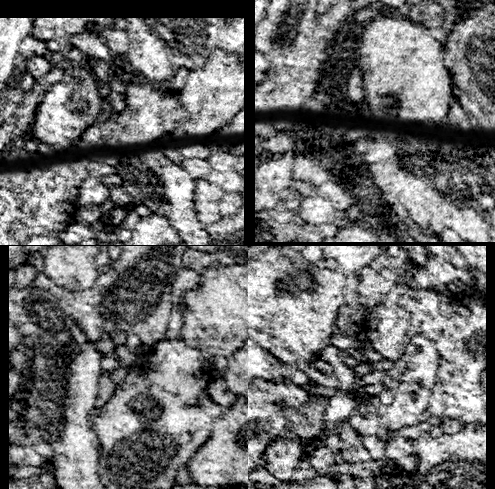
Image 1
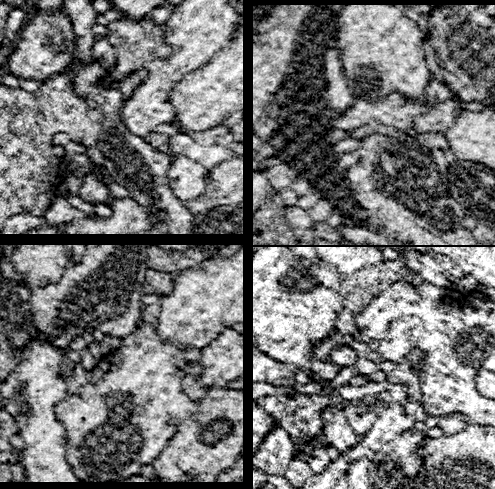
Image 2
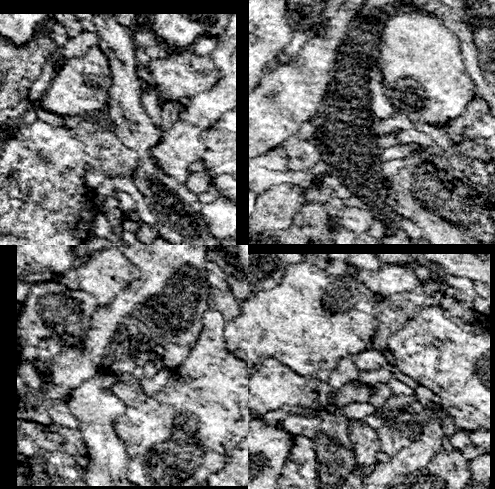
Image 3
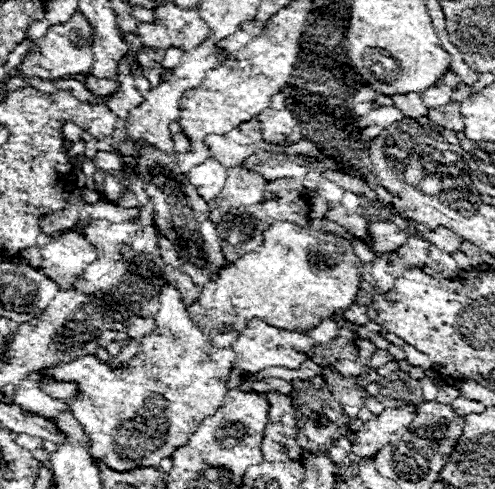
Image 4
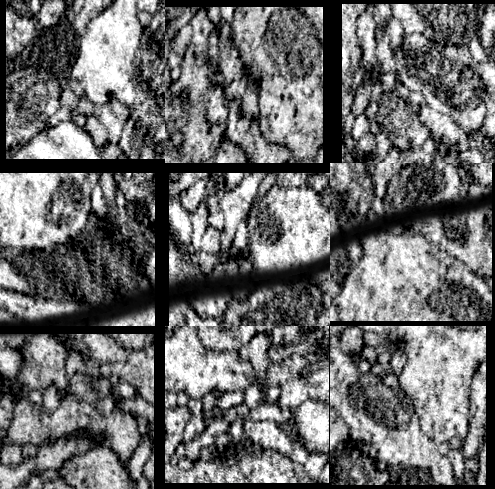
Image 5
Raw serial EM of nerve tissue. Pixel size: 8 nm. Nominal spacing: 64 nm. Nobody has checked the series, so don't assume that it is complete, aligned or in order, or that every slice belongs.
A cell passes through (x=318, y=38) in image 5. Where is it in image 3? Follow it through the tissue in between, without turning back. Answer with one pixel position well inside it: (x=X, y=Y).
(x=477, y=369)

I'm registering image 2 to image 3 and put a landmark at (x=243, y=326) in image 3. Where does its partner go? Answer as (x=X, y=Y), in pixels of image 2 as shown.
(x=179, y=310)

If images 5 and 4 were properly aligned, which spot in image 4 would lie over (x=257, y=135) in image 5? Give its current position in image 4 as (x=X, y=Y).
(x=411, y=268)

